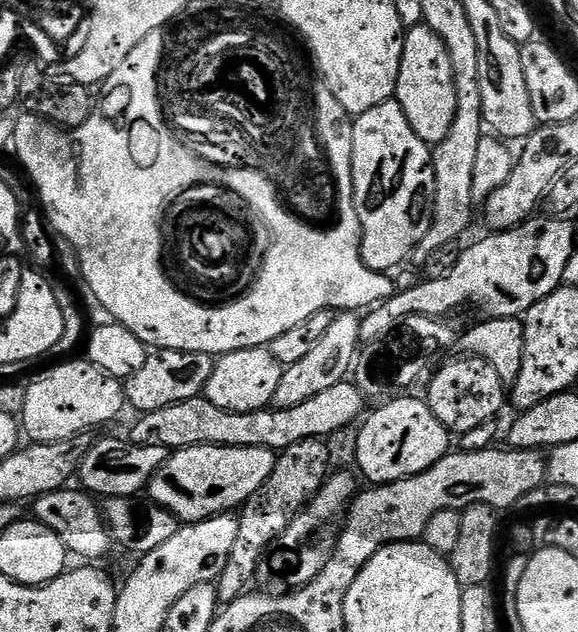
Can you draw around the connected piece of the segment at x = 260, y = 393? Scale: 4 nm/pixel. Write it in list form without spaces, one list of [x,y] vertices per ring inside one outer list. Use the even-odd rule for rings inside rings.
[[[251,346],[248,350],[235,350],[219,355],[215,359],[210,378],[202,395],[205,402],[214,408],[231,414],[245,414],[272,406],[274,392],[278,392],[278,380],[282,380],[285,367],[274,360],[271,349],[264,346]]]

